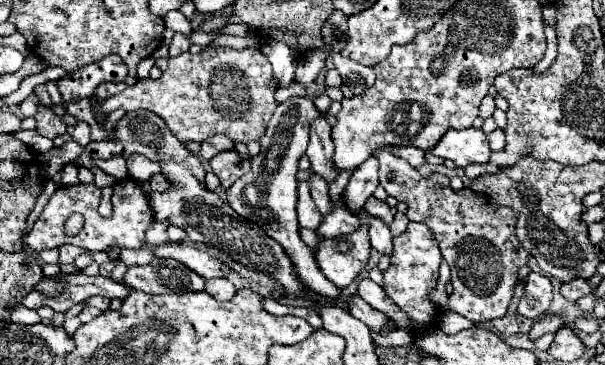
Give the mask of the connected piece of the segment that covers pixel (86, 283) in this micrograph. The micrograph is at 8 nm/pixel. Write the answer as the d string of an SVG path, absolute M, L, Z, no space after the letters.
M84 272L60 273L58 276L60 276L60 280L66 280L66 290L60 298L42 298L42 294L30 292L22 304L26 308L40 308L42 304L47 304L56 313L65 313L74 304L78 304L84 298L90 298L94 294L106 296L110 300L114 300L114 298L124 300L132 292L132 288L128 284L114 282L108 276L86 276Z

